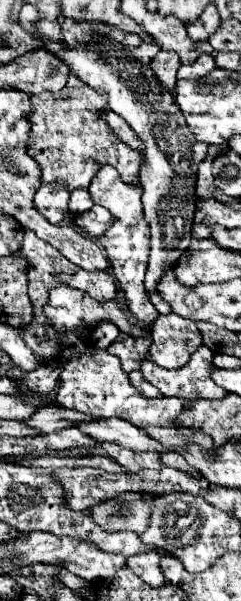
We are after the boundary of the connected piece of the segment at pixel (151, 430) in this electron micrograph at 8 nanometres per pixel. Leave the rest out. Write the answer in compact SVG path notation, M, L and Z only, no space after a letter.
M89 347L83 355L73 357L63 363L55 399L61 407L77 409L91 417L121 417L121 419L137 425L151 439L159 441L165 447L165 451L161 453L161 461L165 467L185 471L193 477L201 477L201 473L185 461L185 457L179 453L179 449L187 449L189 445L199 445L209 453L217 451L215 443L211 441L211 437L205 431L201 431L201 429L195 431L191 427L177 427L177 417L187 409L187 405L191 401L181 399L181 397L159 397L159 399L143 397L141 393L135 391L135 387L131 387L129 377L121 371L119 359L101 347Z

